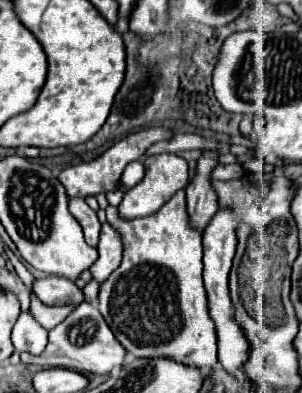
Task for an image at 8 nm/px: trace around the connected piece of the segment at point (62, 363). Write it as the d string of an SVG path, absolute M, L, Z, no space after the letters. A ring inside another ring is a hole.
M82 303L60 325L50 329L48 345L46 345L44 353L40 353L38 357L34 357L30 353L22 353L20 357L28 365L36 363L42 367L64 367L64 369L74 369L78 373L106 375L114 367L122 365L124 353L126 353L124 347L118 343L118 339L114 337L114 333L110 331L106 321L102 319L98 307L90 305L90 303Z

